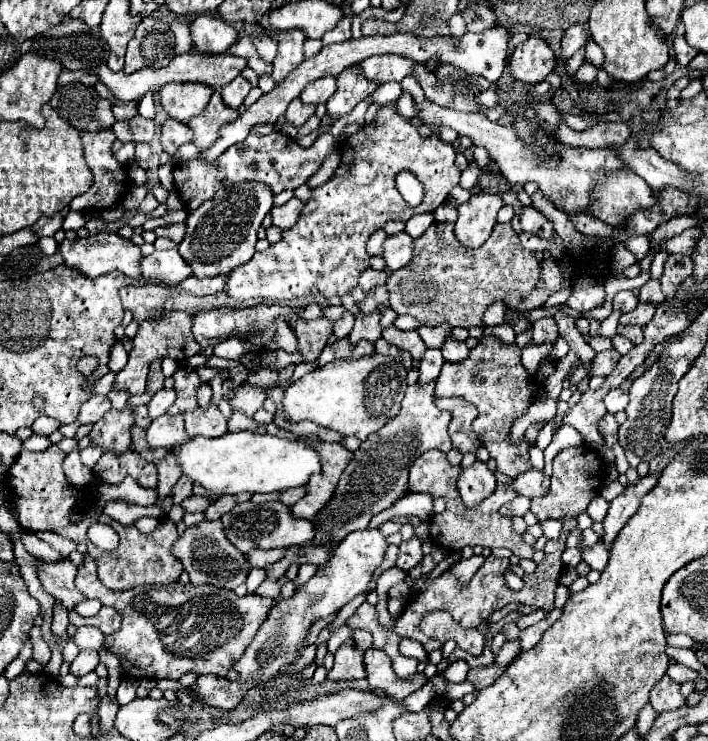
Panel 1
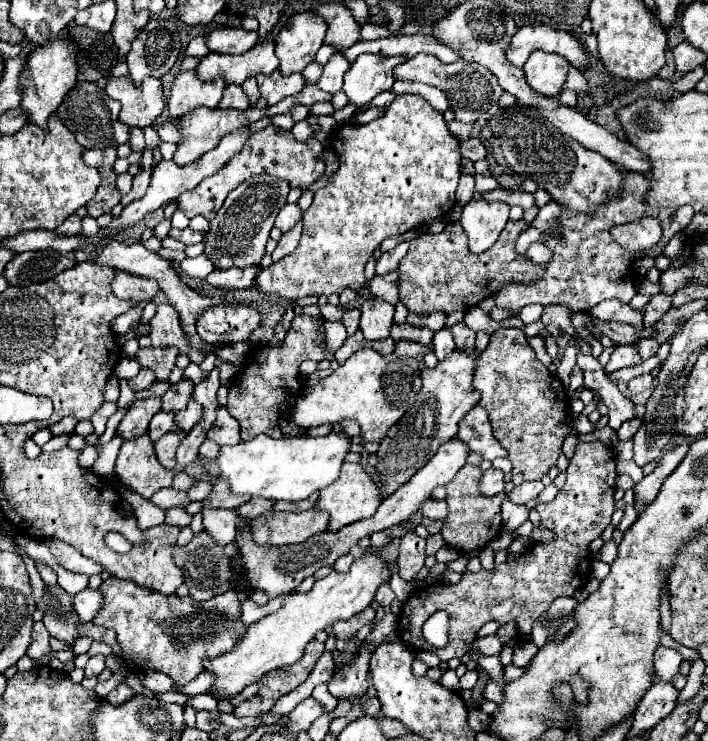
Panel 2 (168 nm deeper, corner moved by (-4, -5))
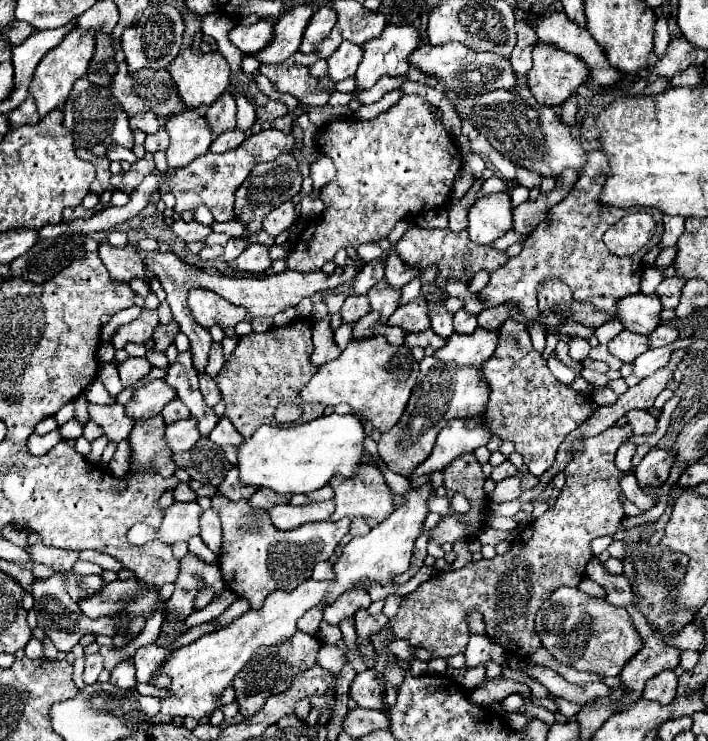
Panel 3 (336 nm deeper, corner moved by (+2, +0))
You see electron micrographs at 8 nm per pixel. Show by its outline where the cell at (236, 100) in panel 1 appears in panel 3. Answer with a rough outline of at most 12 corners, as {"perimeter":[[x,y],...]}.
{"perimeter":[[228,91],[208,107],[216,135],[236,125],[236,103]]}

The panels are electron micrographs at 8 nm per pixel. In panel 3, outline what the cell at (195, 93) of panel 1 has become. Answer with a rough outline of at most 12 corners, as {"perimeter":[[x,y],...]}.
{"perimeter":[[186,49],[168,67],[180,101],[212,105],[228,87],[228,61]]}

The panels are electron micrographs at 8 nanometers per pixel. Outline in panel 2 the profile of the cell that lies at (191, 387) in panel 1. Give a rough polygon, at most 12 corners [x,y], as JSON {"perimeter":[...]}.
{"perimeter":[[190,400],[176,412],[176,426],[188,434],[202,418],[202,406]]}

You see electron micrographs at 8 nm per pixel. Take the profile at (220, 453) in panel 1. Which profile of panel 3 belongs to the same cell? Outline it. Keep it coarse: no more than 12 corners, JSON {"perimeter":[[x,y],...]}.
{"perimeter":[[354,415],[262,425],[238,451],[244,485],[310,493],[352,477]]}

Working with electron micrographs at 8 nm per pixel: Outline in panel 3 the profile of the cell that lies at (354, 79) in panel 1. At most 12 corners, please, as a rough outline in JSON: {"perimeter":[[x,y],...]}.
{"perimeter":[[386,25],[362,45],[356,89],[382,75],[404,77],[420,35],[412,25]]}

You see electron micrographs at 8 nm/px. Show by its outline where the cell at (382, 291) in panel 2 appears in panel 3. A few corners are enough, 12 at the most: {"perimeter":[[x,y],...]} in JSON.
{"perimeter":[[396,251],[386,259],[384,279],[388,287],[402,289],[416,277]]}

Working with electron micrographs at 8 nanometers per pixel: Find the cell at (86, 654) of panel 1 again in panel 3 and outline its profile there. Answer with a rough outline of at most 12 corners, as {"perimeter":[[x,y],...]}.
{"perimeter":[[100,653],[86,655],[84,683],[96,683],[102,667]]}

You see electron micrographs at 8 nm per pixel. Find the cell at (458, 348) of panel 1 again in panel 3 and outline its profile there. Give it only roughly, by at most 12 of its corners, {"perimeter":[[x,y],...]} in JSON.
{"perimeter":[[466,309],[454,313],[454,331],[472,333],[476,315]]}

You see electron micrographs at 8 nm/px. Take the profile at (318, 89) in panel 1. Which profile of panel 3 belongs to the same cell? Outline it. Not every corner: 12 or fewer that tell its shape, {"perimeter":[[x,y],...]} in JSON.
{"perimeter":[[344,41],[328,59],[334,83],[356,73],[362,47]]}

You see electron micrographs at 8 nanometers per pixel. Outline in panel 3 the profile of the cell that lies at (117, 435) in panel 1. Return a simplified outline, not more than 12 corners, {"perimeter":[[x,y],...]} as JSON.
{"perimeter":[[164,381],[134,391],[126,415],[134,421],[154,417],[176,397]]}

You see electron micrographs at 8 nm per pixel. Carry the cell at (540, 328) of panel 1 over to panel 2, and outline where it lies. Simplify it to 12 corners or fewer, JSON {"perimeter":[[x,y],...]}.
{"perimeter":[[544,306],[542,322],[558,342],[558,354],[576,334],[570,306]]}

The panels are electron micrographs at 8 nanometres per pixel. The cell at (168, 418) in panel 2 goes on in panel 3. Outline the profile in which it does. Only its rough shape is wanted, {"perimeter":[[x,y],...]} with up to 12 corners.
{"perimeter":[[172,399],[162,409],[164,423],[190,417],[180,399]]}

